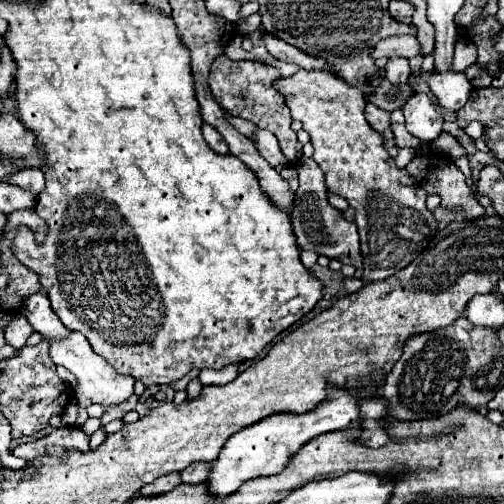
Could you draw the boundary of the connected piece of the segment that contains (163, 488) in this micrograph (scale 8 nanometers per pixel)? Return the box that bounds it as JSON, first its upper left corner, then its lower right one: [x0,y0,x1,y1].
[140,475,180,497]

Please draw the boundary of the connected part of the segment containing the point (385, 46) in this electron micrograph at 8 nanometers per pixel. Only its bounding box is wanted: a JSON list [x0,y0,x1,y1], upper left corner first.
[372,35,420,59]

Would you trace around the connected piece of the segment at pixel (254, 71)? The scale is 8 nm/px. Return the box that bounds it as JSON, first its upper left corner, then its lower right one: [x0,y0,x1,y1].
[210,55,302,163]

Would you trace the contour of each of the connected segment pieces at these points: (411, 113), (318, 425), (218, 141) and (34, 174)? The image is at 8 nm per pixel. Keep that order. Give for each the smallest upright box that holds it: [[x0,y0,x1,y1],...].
[[402,93,442,141],[206,387,360,499],[202,125,228,155],[10,169,44,193]]

